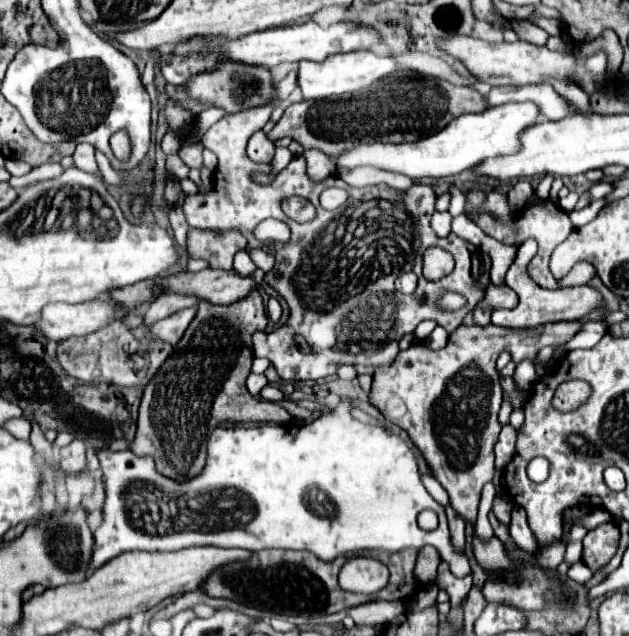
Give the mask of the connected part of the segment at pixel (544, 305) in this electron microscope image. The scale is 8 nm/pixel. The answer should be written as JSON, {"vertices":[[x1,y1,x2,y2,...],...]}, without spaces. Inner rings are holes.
{"vertices":[[527,239,517,249,517,259,515,259,515,263,509,267,509,271,505,275,505,285,511,287,519,295,519,305,515,309,497,309,497,311,493,311,491,321,495,325,513,327,513,329,529,329,529,327,537,327,537,325,551,323,551,321,575,321,575,319,583,319,585,315,589,315,593,311,603,311,607,307,603,295,595,287,591,287,591,285,563,287,559,291,551,291,551,289,543,289,537,283,533,283,533,279,529,279,529,275,527,275,527,263,537,253,537,246,538,244,535,239]]}

